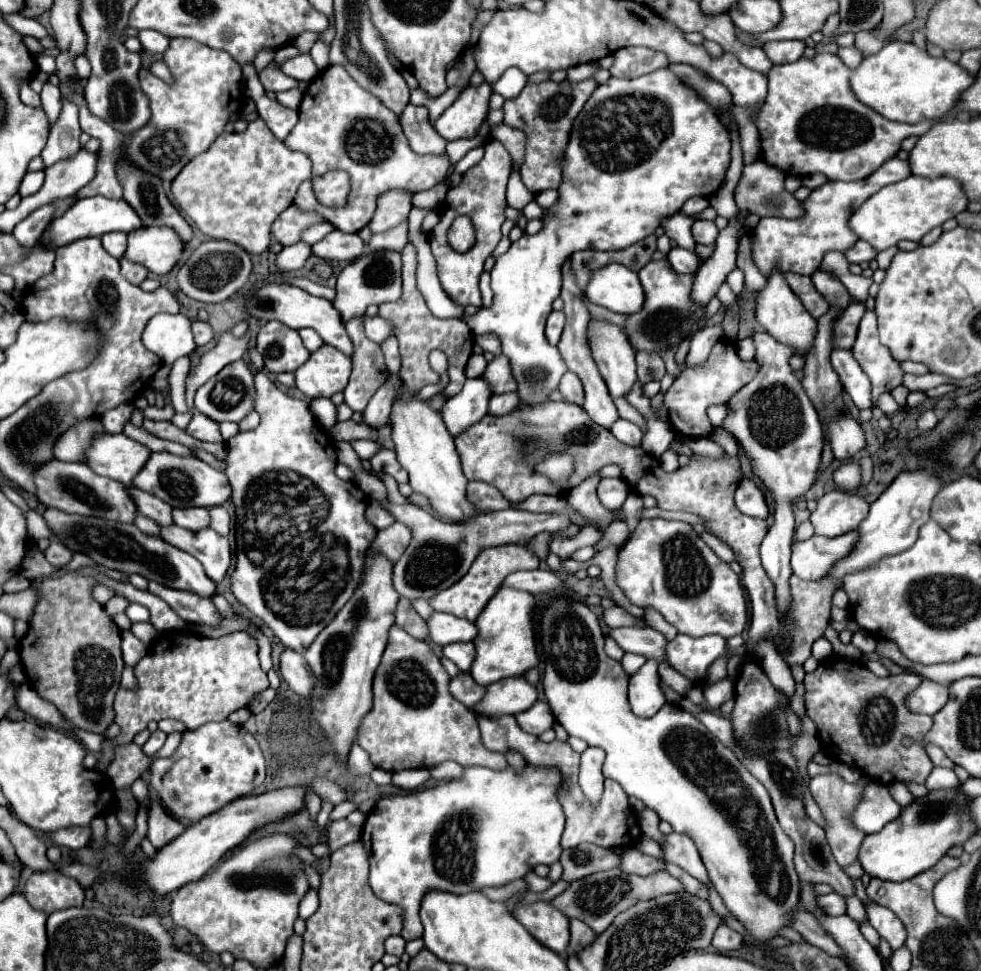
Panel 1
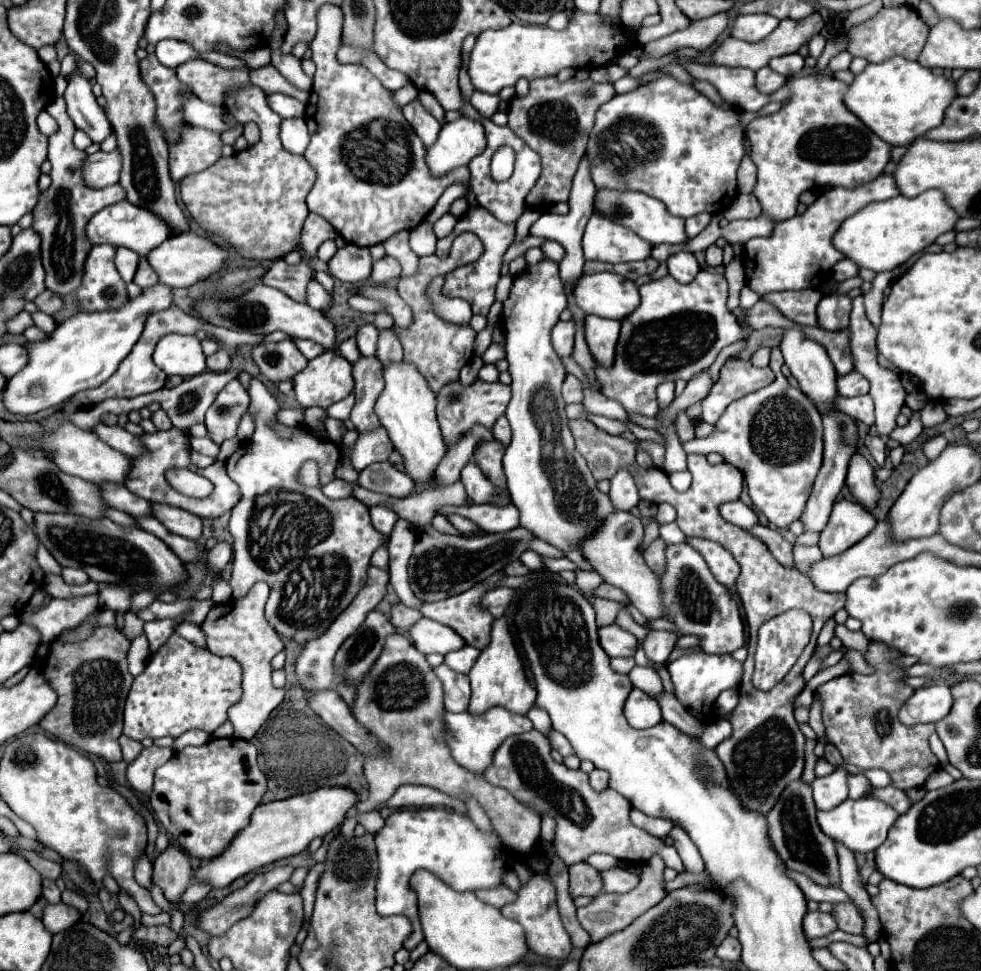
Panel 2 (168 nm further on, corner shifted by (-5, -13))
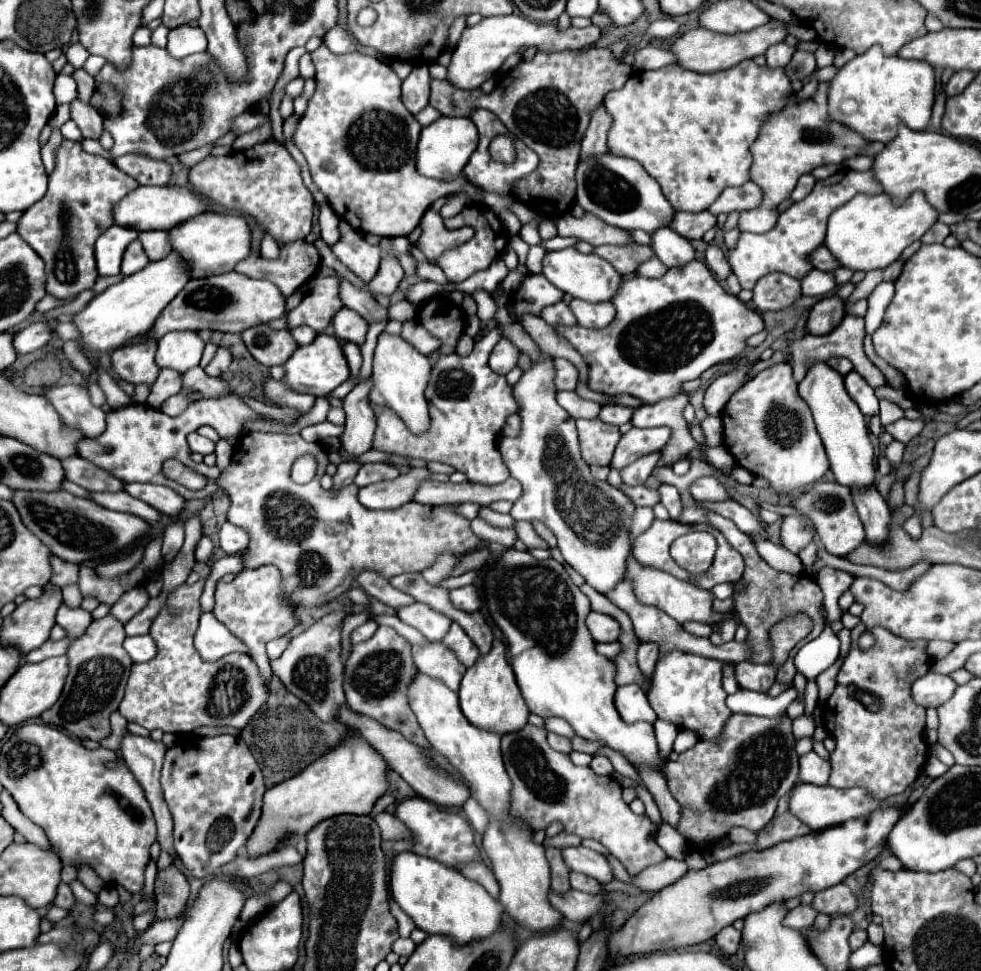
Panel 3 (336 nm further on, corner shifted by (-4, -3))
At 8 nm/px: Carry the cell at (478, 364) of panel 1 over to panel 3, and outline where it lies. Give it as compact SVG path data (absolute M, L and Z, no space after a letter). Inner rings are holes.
M500 338L500 342L494 346L494 350L490 354L488 364L496 374L506 374L516 366L516 360L518 360L516 346L508 338Z

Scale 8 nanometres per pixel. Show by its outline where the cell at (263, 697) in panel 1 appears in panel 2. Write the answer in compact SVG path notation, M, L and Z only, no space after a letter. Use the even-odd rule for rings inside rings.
M257 582L241 600L231 598L231 602L215 604L207 614L207 620L201 624L207 636L207 648L217 656L231 656L243 666L243 698L229 710L235 738L241 740L251 740L285 696L283 690L271 684L271 660L279 650L283 650L283 638L265 620L263 608L267 604L267 596L269 586L265 582Z

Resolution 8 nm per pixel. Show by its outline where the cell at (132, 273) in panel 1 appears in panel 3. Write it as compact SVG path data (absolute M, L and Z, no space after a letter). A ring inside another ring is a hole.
M160 230L146 232L146 234L140 234L138 240L142 242L144 252L150 262L158 262L172 252L172 246L168 242L168 232L160 232Z

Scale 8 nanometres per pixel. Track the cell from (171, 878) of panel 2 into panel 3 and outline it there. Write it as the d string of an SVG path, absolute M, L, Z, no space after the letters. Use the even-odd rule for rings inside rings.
M174 864L158 870L154 882L154 896L160 918L172 918L182 914L188 900L188 880L184 872Z

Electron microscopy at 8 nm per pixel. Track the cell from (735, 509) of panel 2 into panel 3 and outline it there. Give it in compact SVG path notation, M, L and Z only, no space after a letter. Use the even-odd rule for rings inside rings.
M700 478L692 484L690 494L698 500L698 502L724 502L724 500L732 500L730 494L726 492L726 488L716 480L716 478Z

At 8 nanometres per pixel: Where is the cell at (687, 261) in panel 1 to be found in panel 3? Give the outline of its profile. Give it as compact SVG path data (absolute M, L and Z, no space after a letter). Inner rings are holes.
M662 228L656 230L652 234L652 250L656 252L656 256L668 266L668 268L678 268L678 266L686 266L688 262L694 260L696 252L690 244L690 240L682 238L678 232L674 232L672 228Z

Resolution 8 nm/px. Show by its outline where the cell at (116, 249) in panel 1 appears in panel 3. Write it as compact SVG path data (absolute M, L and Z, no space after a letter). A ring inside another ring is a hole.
M138 240L130 242L130 246L126 248L124 258L122 258L122 274L124 276L130 276L130 274L142 270L146 264L148 262L146 262L146 254L142 250L142 244Z

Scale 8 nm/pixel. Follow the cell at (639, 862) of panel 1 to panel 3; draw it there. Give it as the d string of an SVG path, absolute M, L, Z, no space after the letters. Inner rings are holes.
M578 846L578 848L564 848L562 856L564 856L564 862L568 864L570 870L592 876L600 884L608 884L608 882L616 880L614 874L612 874L612 866L610 866L610 862L606 860L604 854L598 854L590 848Z

